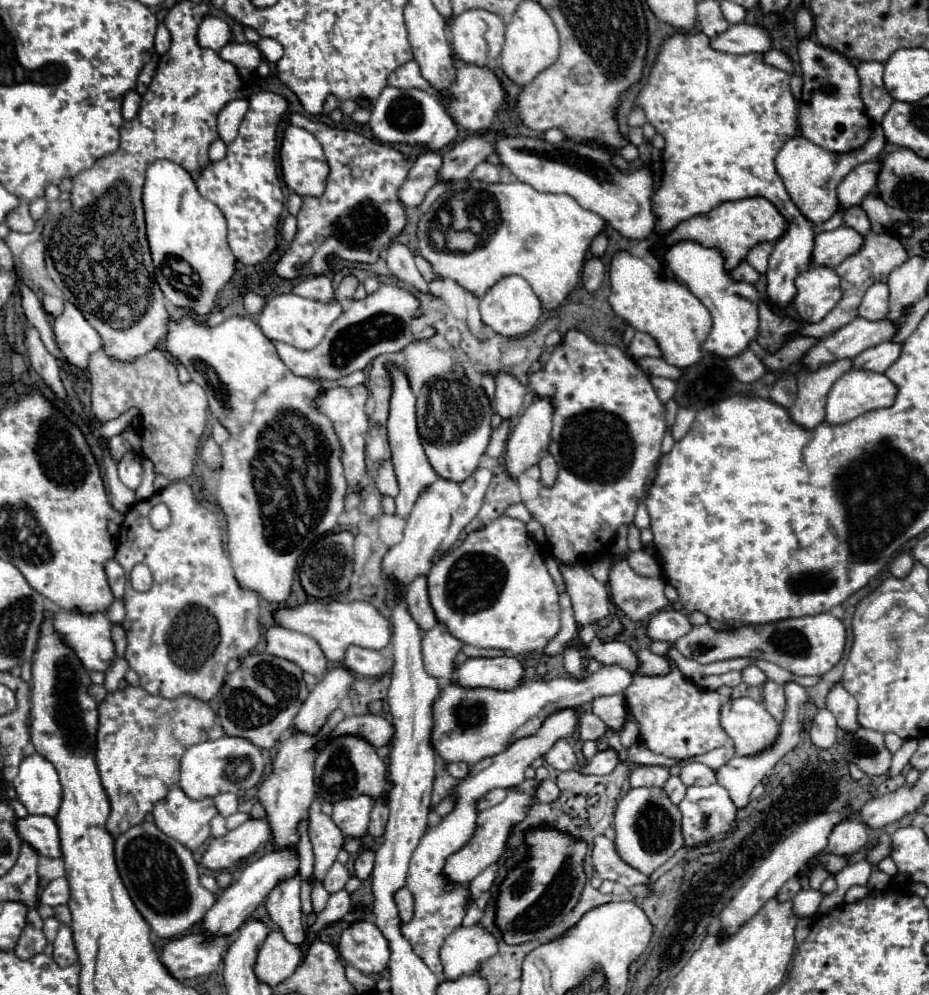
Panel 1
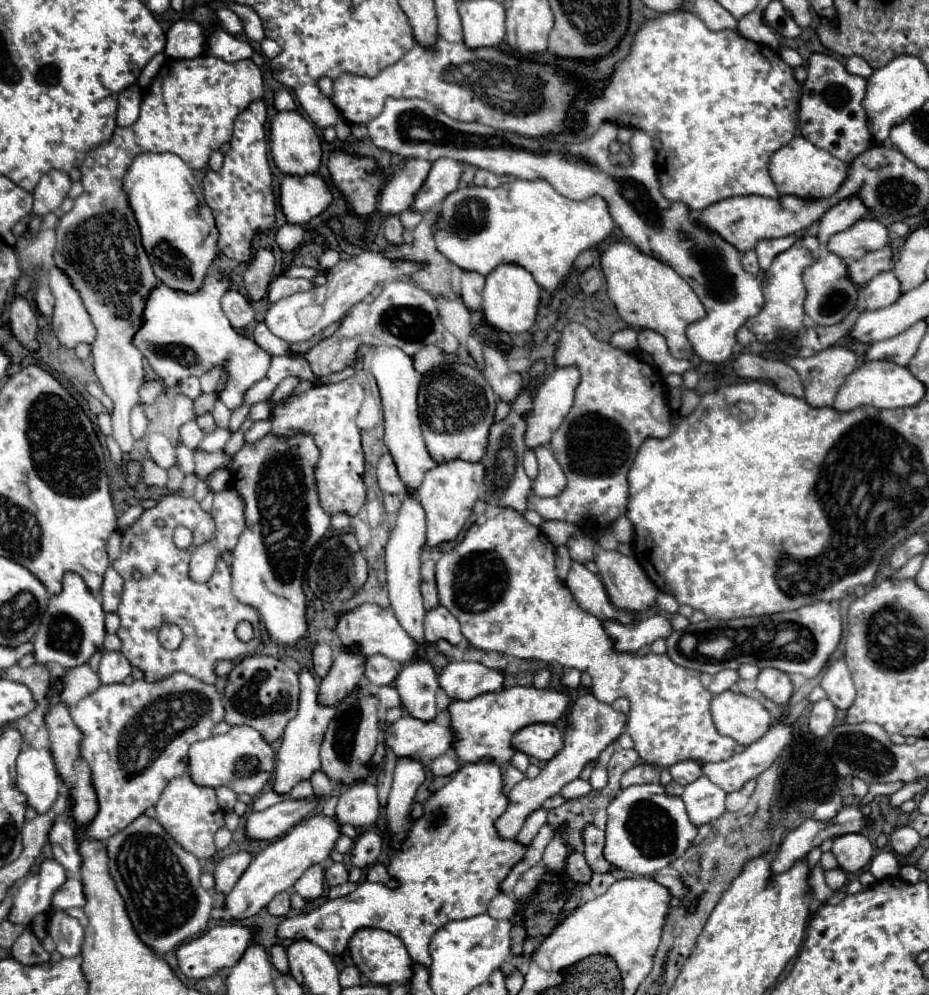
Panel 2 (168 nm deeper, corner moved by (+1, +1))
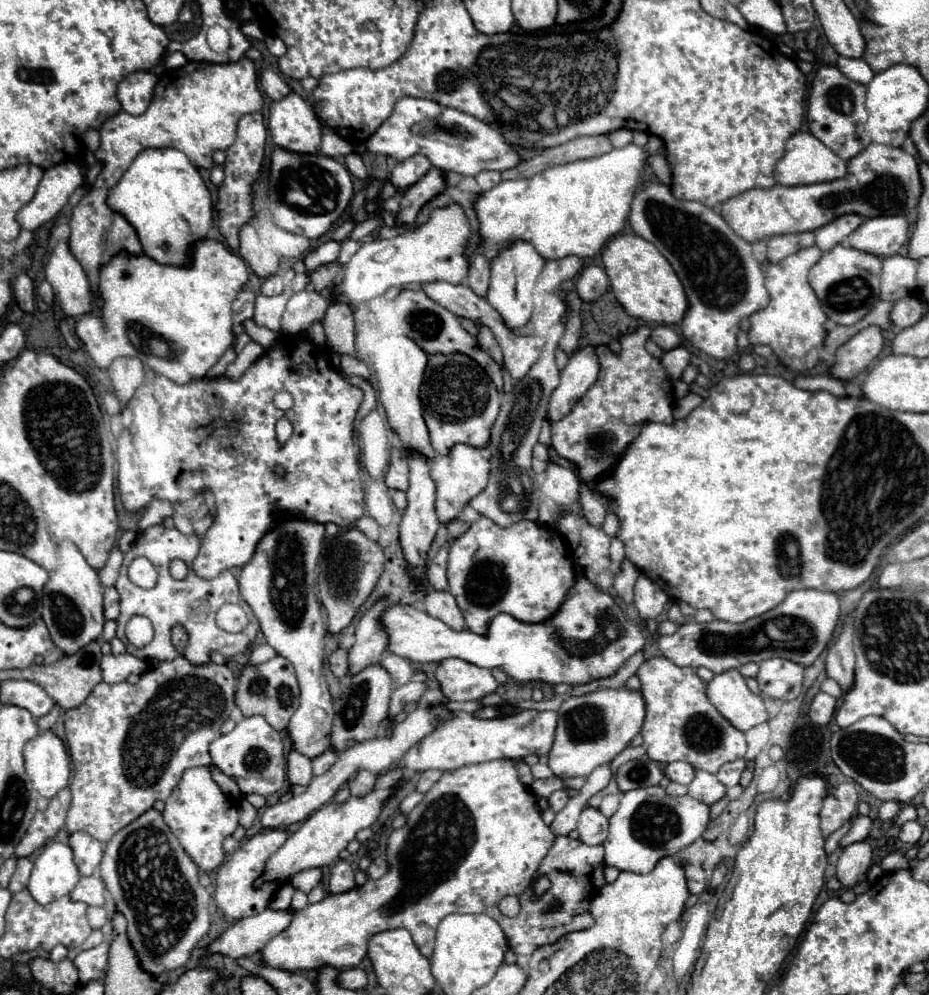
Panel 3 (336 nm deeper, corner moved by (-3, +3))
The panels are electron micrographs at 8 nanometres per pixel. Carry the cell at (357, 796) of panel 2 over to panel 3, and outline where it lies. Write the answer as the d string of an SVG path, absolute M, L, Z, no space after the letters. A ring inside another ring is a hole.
M358 771L356 773L356 777L348 783L348 789L350 789L350 793L354 795L354 797L360 797L360 795L366 795L368 791L372 791L372 787L374 787L374 783L376 783L376 775L372 775L370 771Z

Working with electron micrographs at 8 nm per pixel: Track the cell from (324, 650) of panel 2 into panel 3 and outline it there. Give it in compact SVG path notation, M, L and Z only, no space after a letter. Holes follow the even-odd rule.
M338 649L336 653L332 653L330 659L328 659L328 663L330 663L330 671L332 671L336 677L348 675L350 665L348 665L348 651L346 651L346 649Z

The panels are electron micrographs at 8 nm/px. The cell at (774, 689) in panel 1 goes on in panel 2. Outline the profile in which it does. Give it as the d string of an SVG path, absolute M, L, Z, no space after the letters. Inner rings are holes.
M760 669L756 683L758 683L758 691L776 705L786 705L794 691L790 675L780 673L778 669Z

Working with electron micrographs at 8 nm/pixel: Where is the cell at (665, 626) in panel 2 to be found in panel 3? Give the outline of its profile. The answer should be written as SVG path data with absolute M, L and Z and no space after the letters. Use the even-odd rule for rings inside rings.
M584 575L576 577L574 587L568 589L564 603L552 615L552 621L522 623L508 613L496 615L486 635L472 631L454 631L440 619L430 617L418 605L392 605L382 615L382 625L390 635L388 649L414 663L444 661L450 657L464 659L472 665L504 669L518 683L540 681L550 685L584 685L592 679L612 677L634 653L644 649L642 629L630 623L614 597L600 591Z

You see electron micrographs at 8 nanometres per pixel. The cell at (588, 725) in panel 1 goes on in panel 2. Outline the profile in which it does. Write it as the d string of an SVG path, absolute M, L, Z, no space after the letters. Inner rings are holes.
M590 693L578 697L578 699L574 701L574 705L570 707L568 727L566 727L566 731L564 731L564 747L562 747L562 751L560 751L552 761L546 763L546 767L542 769L542 773L540 773L536 779L522 779L520 783L516 783L516 785L512 787L512 791L510 791L510 795L508 795L508 809L506 809L506 811L496 819L496 823L494 823L498 835L500 835L502 839L514 839L514 837L520 833L520 829L522 829L526 817L528 817L532 811L540 809L542 803L544 803L548 797L560 793L560 789L562 789L566 783L570 783L572 779L576 779L576 777L582 773L582 769L584 769L584 765L586 765L588 761L598 759L600 751L602 751L608 743L616 741L616 739L622 735L624 725L626 725L626 715L624 715L624 713L614 711L614 709L612 709L610 705L606 705L606 703L600 703L600 701L598 701L596 697L592 697Z

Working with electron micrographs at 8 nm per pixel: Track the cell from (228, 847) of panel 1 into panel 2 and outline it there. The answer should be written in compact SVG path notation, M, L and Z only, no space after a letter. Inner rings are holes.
M312 797L308 801L296 801L286 799L282 803L276 803L260 813L250 813L246 819L246 839L250 841L272 841L282 837L290 827L300 823L314 807L318 799Z

